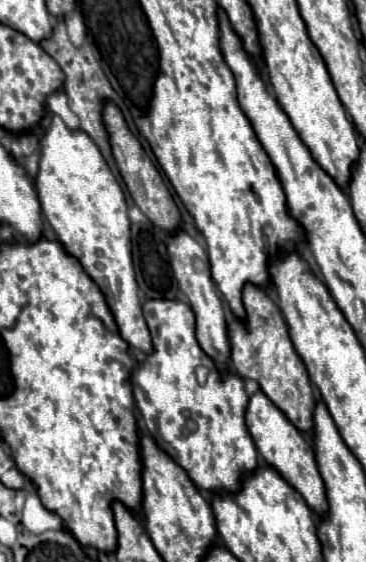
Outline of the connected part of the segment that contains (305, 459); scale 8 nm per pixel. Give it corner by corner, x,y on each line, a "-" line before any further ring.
254,392
248,400
246,406
246,426
248,432
256,444
258,454
262,456
262,460
276,468
282,478
292,484
308,502
308,506
316,512
316,514
324,514
328,504
326,504
326,492
324,492
324,482
320,478
318,466
316,466
316,458
314,458
314,450
312,444
308,442
308,438
286,418
286,414
262,392

